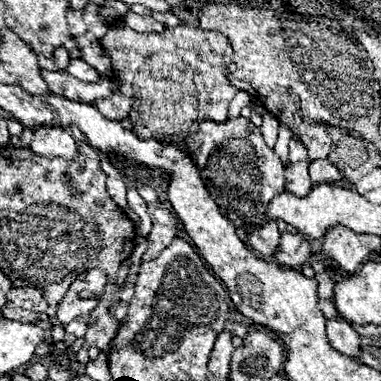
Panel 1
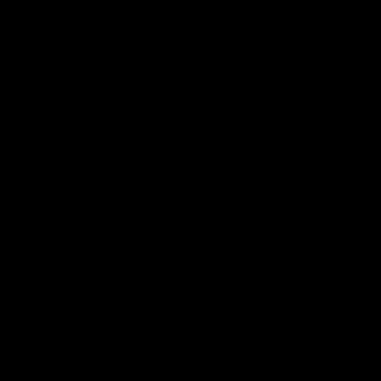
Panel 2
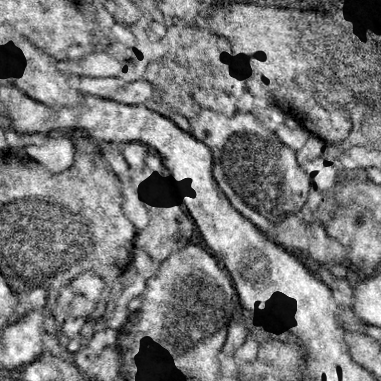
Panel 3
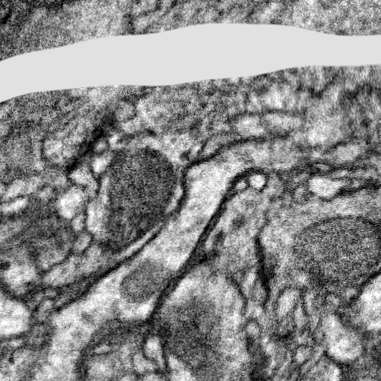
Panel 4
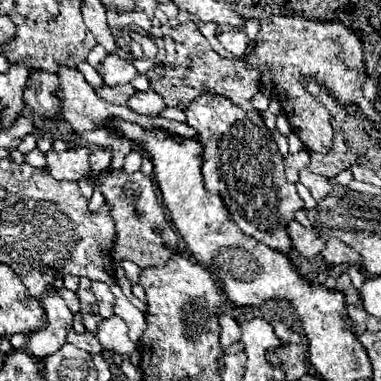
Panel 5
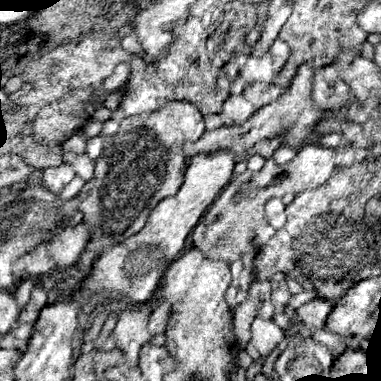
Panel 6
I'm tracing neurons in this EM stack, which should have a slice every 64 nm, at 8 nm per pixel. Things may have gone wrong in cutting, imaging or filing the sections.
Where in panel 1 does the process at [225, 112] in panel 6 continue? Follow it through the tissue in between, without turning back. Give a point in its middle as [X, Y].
[118, 107]

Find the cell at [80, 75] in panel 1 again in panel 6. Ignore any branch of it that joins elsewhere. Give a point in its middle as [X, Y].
[252, 70]

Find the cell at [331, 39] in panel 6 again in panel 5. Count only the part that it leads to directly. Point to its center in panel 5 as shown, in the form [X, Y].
[50, 29]

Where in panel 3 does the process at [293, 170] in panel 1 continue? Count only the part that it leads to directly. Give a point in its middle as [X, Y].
[323, 177]

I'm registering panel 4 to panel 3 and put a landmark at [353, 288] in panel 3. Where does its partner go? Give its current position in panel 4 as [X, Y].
[38, 306]

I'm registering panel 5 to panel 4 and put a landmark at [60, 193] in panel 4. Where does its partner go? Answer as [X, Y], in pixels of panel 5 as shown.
[321, 177]

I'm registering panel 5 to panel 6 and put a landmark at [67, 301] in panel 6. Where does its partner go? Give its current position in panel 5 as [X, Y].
[316, 291]

